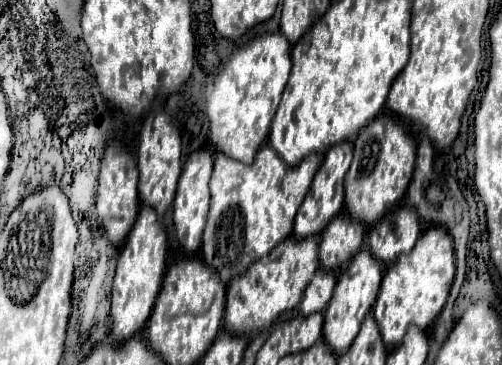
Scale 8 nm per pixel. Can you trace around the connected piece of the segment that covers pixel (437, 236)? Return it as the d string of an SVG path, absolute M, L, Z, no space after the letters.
M444 227L426 229L418 237L412 253L408 253L402 261L394 261L394 265L388 267L380 285L378 299L374 303L374 317L378 321L382 341L388 347L396 347L402 341L408 325L418 325L420 329L426 329L438 317L446 303L454 271L454 245Z

